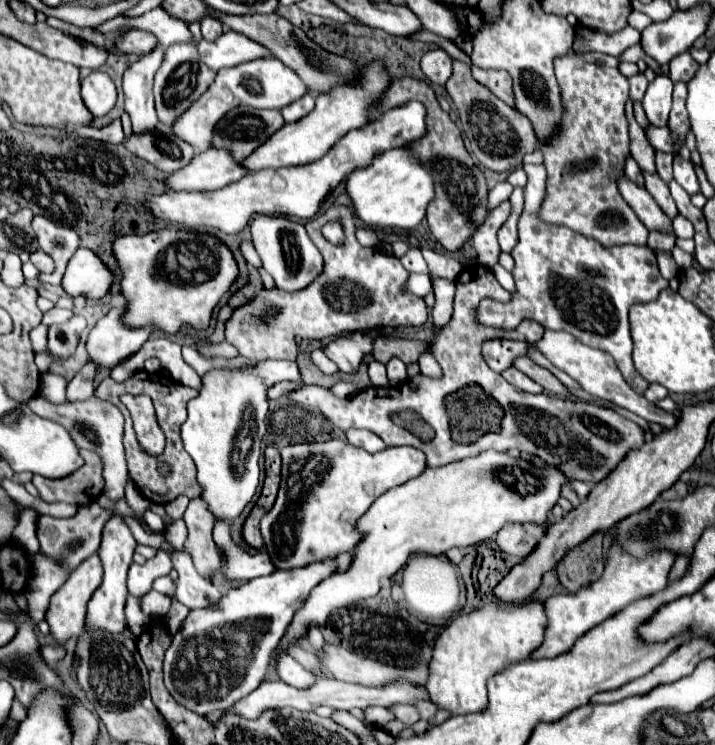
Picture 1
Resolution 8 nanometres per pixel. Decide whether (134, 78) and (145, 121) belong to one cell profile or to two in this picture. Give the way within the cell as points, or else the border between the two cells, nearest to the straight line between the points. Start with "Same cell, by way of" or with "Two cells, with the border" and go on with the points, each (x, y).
Same cell, by way of (140, 100)

